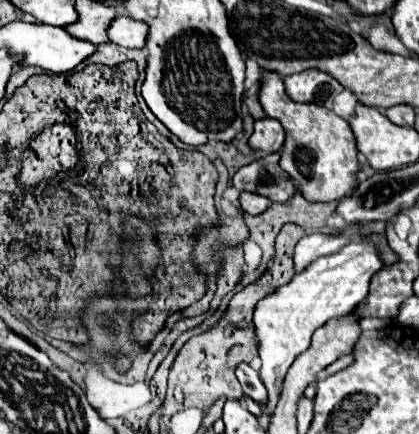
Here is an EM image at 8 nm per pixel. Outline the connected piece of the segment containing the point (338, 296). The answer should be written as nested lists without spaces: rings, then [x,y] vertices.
[[[352,241],[350,245],[346,245],[344,249],[340,249],[332,255],[318,257],[306,271],[296,275],[288,285],[282,285],[280,289],[274,289],[268,297],[260,299],[260,303],[254,309],[254,339],[256,339],[256,345],[258,345],[258,355],[262,359],[260,379],[268,389],[268,399],[262,405],[262,415],[272,417],[272,413],[276,409],[276,401],[280,399],[280,389],[282,389],[286,371],[290,369],[294,359],[308,349],[312,333],[320,325],[326,325],[326,321],[330,321],[332,317],[344,317],[344,313],[350,313],[360,301],[364,301],[364,297],[368,295],[368,285],[370,285],[372,276],[383,266],[384,262],[380,258],[375,245]]]

